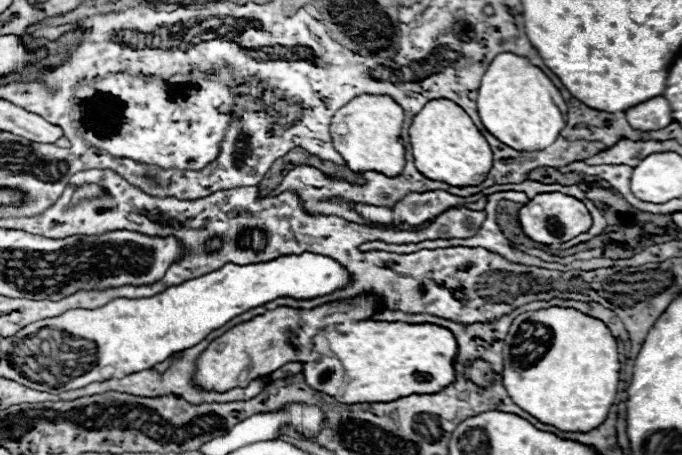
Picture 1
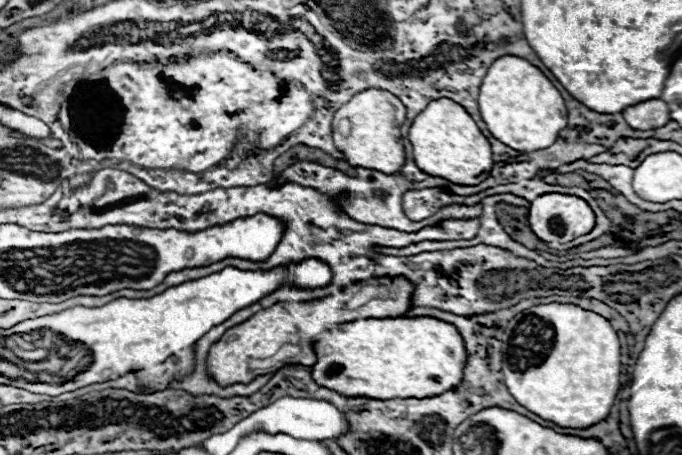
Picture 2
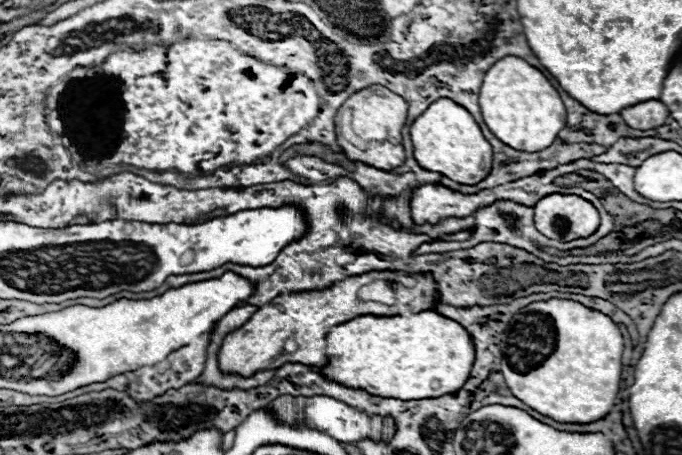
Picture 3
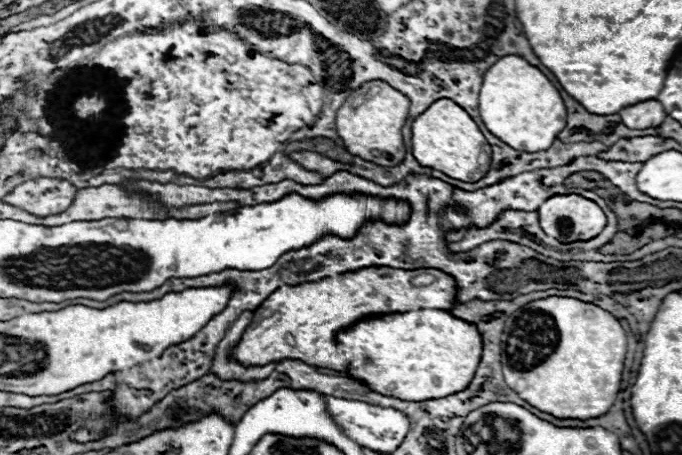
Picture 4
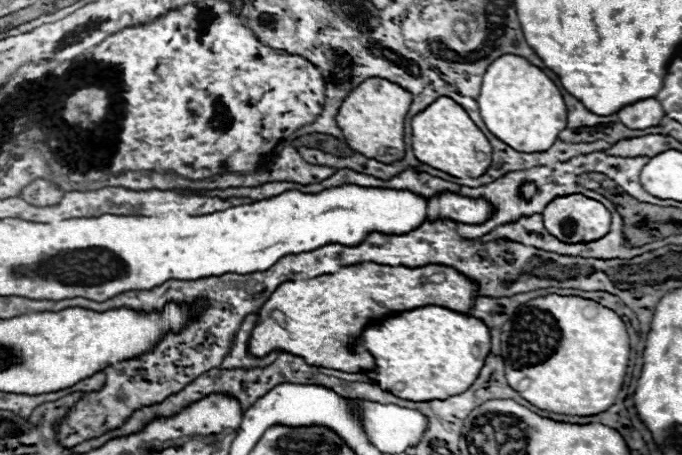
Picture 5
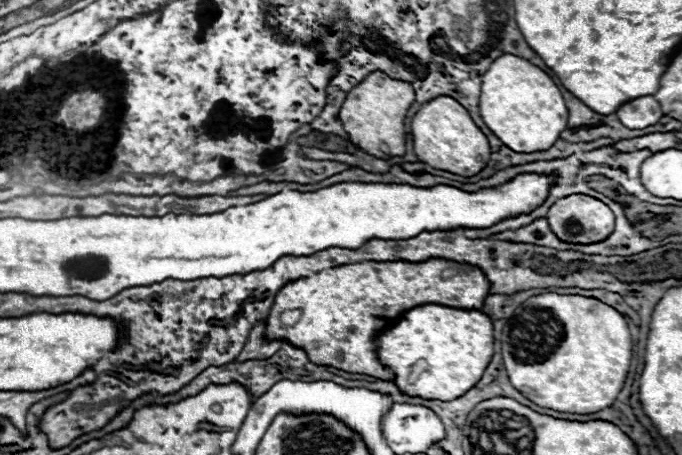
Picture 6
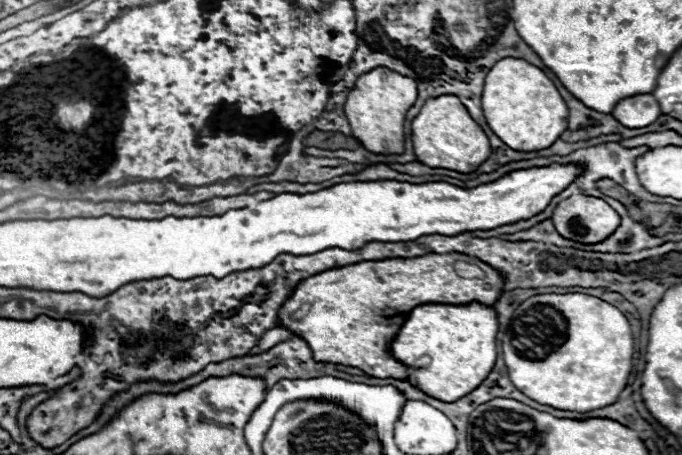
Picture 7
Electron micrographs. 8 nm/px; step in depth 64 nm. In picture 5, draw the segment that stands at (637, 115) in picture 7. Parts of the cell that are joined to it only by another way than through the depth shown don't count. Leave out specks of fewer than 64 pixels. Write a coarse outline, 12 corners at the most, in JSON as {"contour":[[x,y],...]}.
{"contour":[[656,98],[618,110],[630,130],[658,126],[664,110]]}

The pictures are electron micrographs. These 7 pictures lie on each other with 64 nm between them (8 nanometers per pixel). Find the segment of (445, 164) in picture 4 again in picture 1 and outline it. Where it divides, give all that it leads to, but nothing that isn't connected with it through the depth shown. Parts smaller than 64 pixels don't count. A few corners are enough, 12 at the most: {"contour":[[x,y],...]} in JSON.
{"contour":[[452,100],[412,120],[416,168],[450,186],[478,186],[492,150]]}

